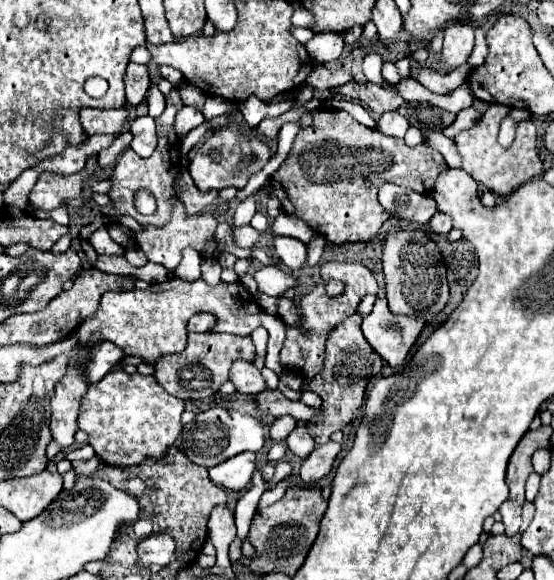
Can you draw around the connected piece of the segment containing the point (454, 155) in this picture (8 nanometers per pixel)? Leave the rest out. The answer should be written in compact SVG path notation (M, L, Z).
M426 133L424 139L422 139L422 143L424 145L430 145L430 147L442 153L442 157L448 163L448 167L452 167L452 169L458 169L460 167L460 155L458 155L456 145L454 145L452 139L444 137L442 133Z

